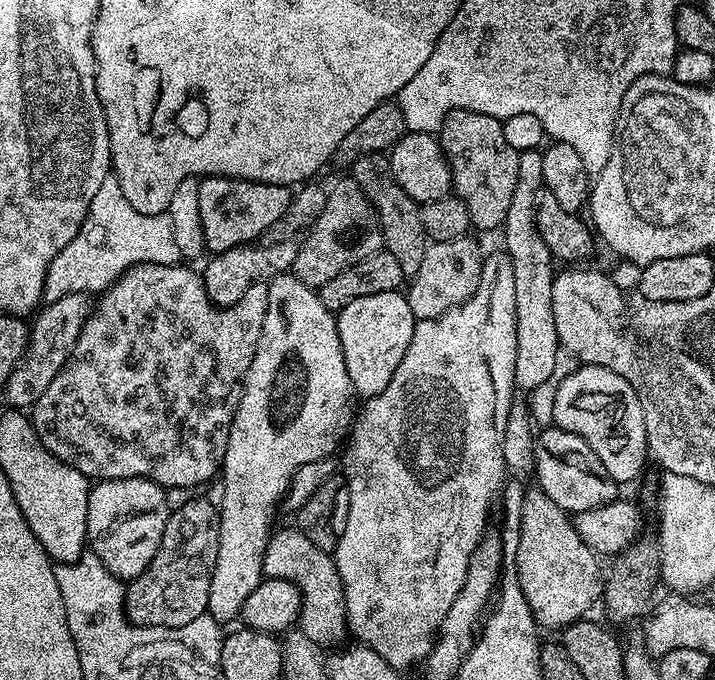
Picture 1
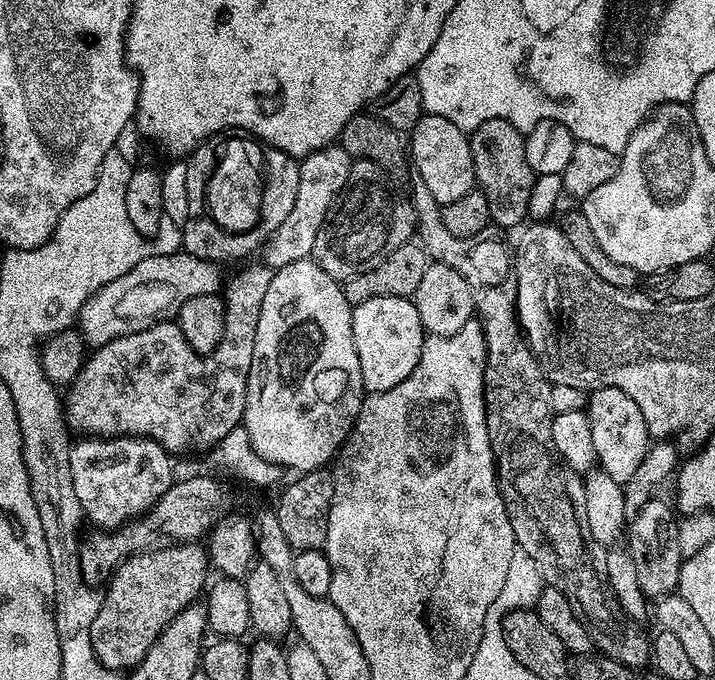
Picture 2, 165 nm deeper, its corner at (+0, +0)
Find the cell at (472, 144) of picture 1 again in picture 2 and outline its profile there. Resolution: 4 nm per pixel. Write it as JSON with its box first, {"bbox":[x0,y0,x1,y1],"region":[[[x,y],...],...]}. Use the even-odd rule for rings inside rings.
{"bbox":[470,118,534,229],"region":[[[502,118],[482,122],[482,126],[470,134],[476,182],[479,191],[486,194],[486,202],[490,202],[490,218],[495,227],[519,229],[529,219],[528,203],[534,174],[530,162],[526,162],[524,138],[525,133]]]}

